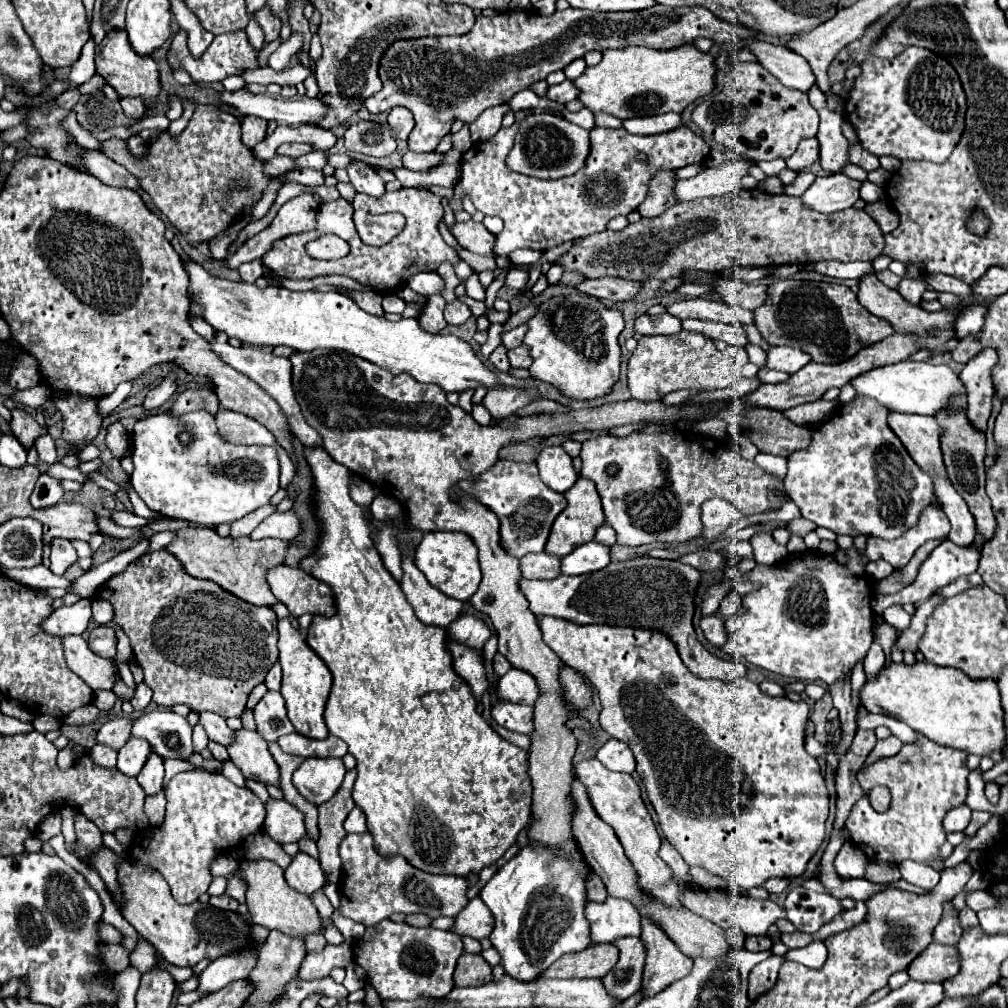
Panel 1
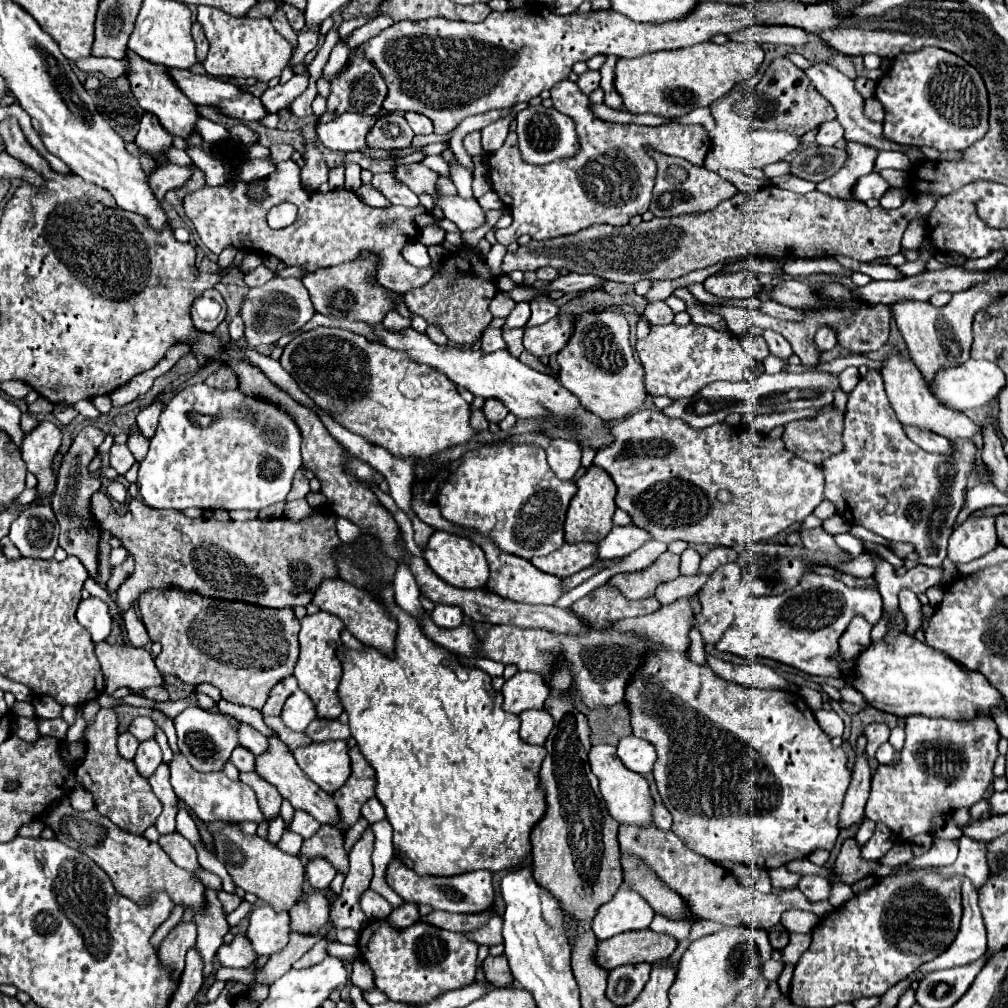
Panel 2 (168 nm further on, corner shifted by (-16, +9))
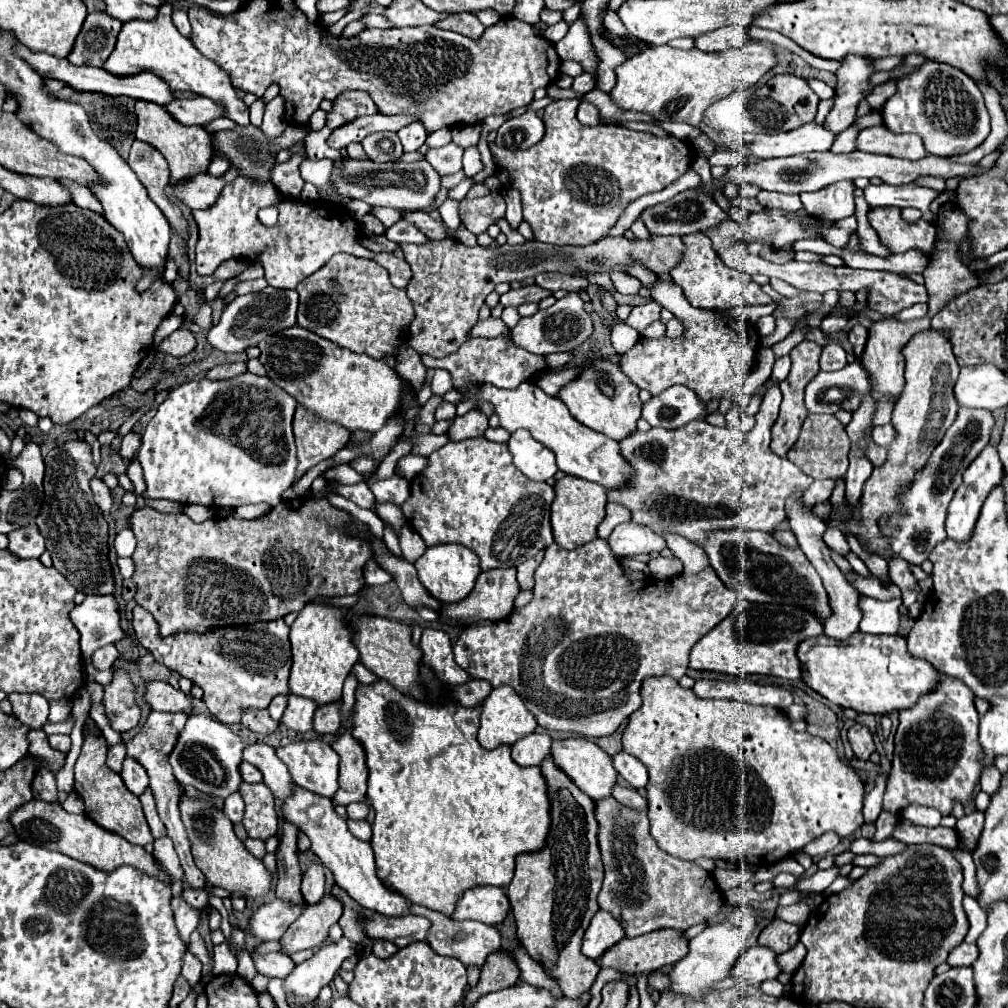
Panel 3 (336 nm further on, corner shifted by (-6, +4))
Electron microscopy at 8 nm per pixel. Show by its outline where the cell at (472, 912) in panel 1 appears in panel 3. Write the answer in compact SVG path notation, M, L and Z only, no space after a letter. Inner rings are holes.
M374 915L366 923L366 931L368 931L370 939L388 937L388 941L394 941L398 947L406 947L414 941L426 939L430 925L432 925L430 919L416 917L416 915L404 915L404 917Z

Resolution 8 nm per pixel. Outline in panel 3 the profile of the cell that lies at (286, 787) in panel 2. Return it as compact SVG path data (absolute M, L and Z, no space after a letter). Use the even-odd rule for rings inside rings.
M296 783L290 785L290 795L282 801L282 817L296 825L300 831L304 831L312 841L312 851L318 855L324 867L328 867L334 873L334 881L362 907L372 909L380 915L394 915L402 917L408 915L408 901L386 887L386 883L376 873L376 861L370 843L358 841L350 831L346 821L334 811L334 805L328 797L320 797L312 791L306 791L298 787Z

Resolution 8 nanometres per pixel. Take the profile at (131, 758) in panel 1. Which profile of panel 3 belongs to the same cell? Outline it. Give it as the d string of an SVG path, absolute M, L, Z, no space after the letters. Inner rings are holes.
M126 757L124 759L124 767L120 771L122 779L124 779L124 785L134 793L134 795L142 795L142 789L148 787L148 777L146 777L146 769L142 769L142 765L132 759L132 757Z

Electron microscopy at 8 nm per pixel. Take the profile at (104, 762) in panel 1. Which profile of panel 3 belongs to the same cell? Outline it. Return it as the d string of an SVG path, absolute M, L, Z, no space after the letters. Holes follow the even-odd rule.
M124 743L112 745L112 747L108 749L108 767L114 769L114 771L120 771L124 757L126 757L126 745L124 745Z

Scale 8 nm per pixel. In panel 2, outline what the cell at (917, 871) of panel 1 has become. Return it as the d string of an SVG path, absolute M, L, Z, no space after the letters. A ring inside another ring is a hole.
M964 878L962 884L962 906L964 906L964 916L962 916L962 926L952 942L952 946L934 958L932 962L920 966L920 972L934 972L942 968L954 968L954 966L964 966L970 962L976 962L978 958L984 956L986 952L986 928L980 916L980 906L978 906L978 894L970 880Z

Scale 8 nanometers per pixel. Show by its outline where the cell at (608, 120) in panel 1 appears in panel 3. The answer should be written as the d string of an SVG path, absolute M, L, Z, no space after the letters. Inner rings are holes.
M580 13L578 19L570 25L566 37L556 43L556 49L562 59L578 61L586 73L594 75L594 81L596 81L594 89L598 89L598 63L600 63L600 59L598 59L598 53L592 45L584 13Z

